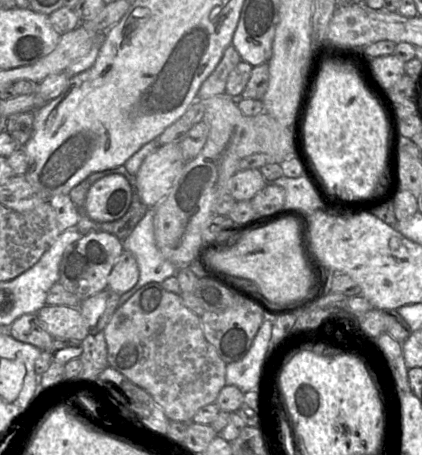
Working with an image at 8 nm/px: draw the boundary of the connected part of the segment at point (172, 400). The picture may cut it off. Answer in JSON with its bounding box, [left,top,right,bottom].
[103,282,226,422]

